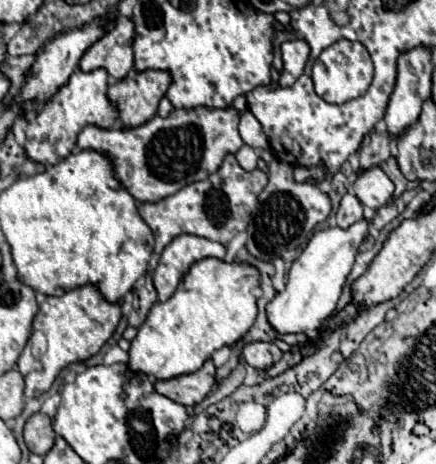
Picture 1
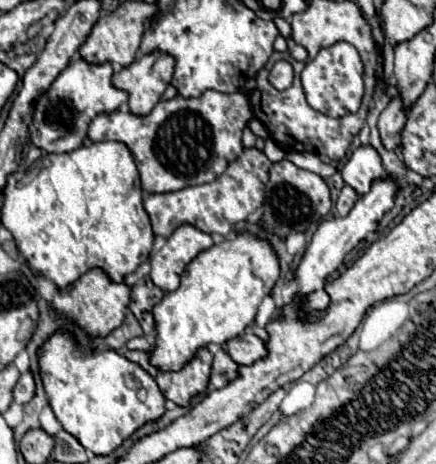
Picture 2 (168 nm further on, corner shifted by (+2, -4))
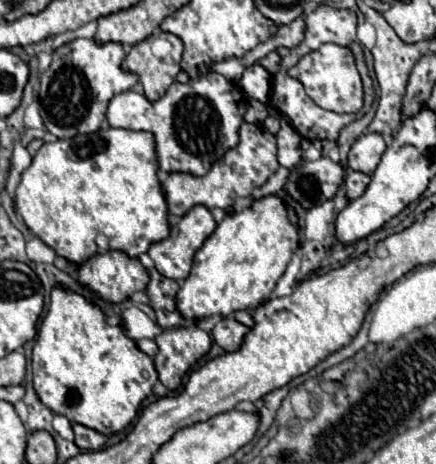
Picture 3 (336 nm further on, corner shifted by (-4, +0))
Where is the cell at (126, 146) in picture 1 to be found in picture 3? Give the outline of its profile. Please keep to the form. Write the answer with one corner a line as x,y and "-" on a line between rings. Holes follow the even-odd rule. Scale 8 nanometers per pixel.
209,72
185,84
173,82
167,94
155,102
147,100
145,94
137,90
121,92
111,98
107,120
113,128
153,132
161,170
203,176
213,162
221,160
229,148
237,146
245,104
245,94
235,82

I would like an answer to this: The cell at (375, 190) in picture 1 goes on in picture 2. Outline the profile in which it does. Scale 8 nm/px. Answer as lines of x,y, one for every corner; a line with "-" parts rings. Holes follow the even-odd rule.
359,146
343,166
341,176
345,184
349,184
359,196
363,196
365,192
369,192
373,180
381,180
381,176
385,176
385,168
379,154
371,146

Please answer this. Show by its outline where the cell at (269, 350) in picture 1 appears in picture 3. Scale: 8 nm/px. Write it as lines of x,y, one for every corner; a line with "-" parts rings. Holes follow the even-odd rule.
221,318
215,328
211,330
213,340
227,352
233,352
241,346
243,336
249,332
249,328
245,328
243,324
239,324
235,318

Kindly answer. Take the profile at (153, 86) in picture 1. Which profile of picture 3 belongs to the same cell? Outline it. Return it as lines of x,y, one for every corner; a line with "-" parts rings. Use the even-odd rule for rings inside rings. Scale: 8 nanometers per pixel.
159,32
131,46
129,54
123,60
123,70
139,74
145,96
149,100
159,100
181,70
181,52
183,52
183,42
177,36
171,36
169,32
-
157,36
169,40
171,44
171,52
167,54
167,58
157,58
151,52
151,44

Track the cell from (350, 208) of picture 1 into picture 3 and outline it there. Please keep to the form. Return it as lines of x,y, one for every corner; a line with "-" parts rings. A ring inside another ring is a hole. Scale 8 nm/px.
349,168
349,170
347,170
347,178
345,178
347,198
349,198
349,200
359,198
359,196
367,190
369,182
371,182
371,176
367,176
367,174
363,174
363,172
355,172
355,170

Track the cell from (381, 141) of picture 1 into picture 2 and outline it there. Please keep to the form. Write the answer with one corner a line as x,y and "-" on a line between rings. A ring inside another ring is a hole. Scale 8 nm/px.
393,98
389,102
389,106
381,112
379,122
377,122
377,128
379,128
379,134
381,134
381,142
383,142
385,148
389,148
389,150
399,148
401,130
405,126
405,120
407,120
407,114
405,114
401,102

